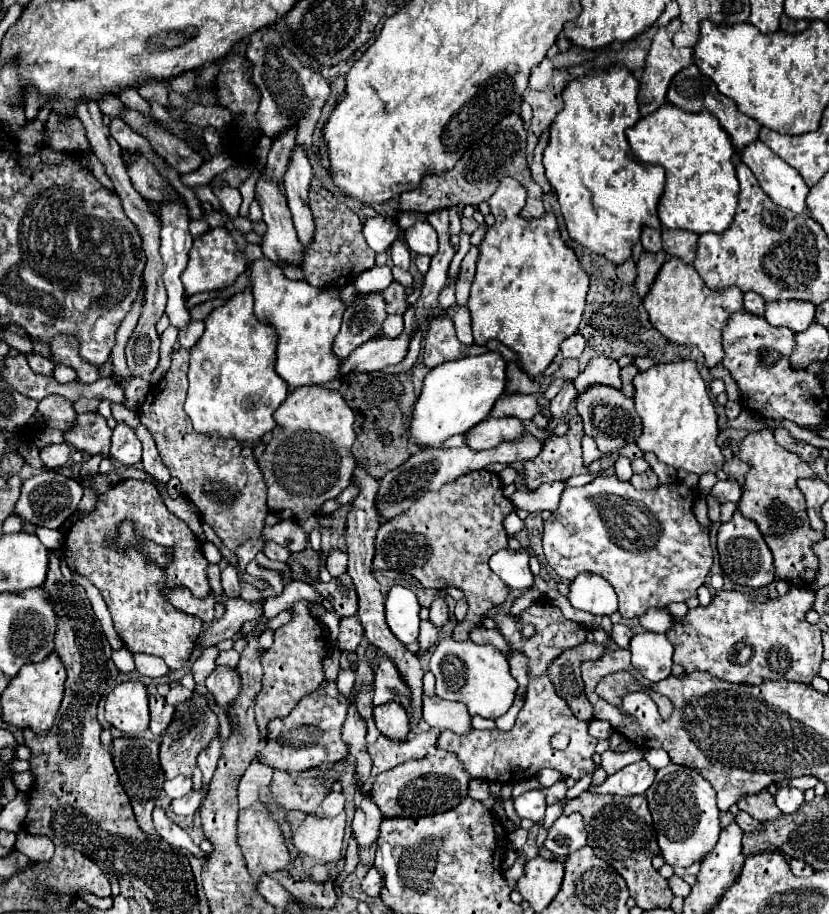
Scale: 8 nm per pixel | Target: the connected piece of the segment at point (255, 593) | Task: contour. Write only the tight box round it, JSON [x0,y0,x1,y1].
[239,572,263,600]

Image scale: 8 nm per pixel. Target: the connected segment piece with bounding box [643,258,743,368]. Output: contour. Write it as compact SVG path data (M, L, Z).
M669 258L659 270L657 280L653 282L643 304L653 328L657 328L671 342L697 346L705 354L707 368L715 368L725 356L723 326L727 324L729 314L743 310L743 292L739 288L713 292L705 286L703 278L691 264L685 264L679 258Z

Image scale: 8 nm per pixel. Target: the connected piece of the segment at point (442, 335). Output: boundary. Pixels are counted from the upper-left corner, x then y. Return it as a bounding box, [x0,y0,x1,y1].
[425,318,487,368]

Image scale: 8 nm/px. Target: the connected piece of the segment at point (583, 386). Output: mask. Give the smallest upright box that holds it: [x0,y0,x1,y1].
[575,356,621,394]

